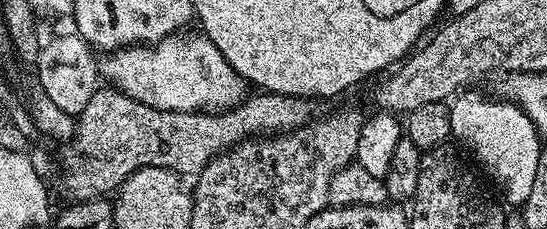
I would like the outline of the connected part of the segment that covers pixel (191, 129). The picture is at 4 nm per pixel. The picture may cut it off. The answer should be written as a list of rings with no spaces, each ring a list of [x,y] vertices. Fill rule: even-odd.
[[[110,85],[100,86],[93,97],[89,97],[89,105],[85,105],[83,114],[78,116],[75,136],[62,148],[63,160],[59,167],[63,170],[63,187],[72,195],[72,200],[78,201],[101,199],[118,192],[119,186],[142,167],[167,167],[179,172],[180,176],[195,177],[205,169],[205,165],[209,165],[209,161],[213,161],[224,151],[230,151],[239,143],[244,143],[246,139],[295,131],[316,118],[316,104],[310,99],[303,99],[299,95],[255,94],[229,111],[162,111],[131,99],[123,91]]]

